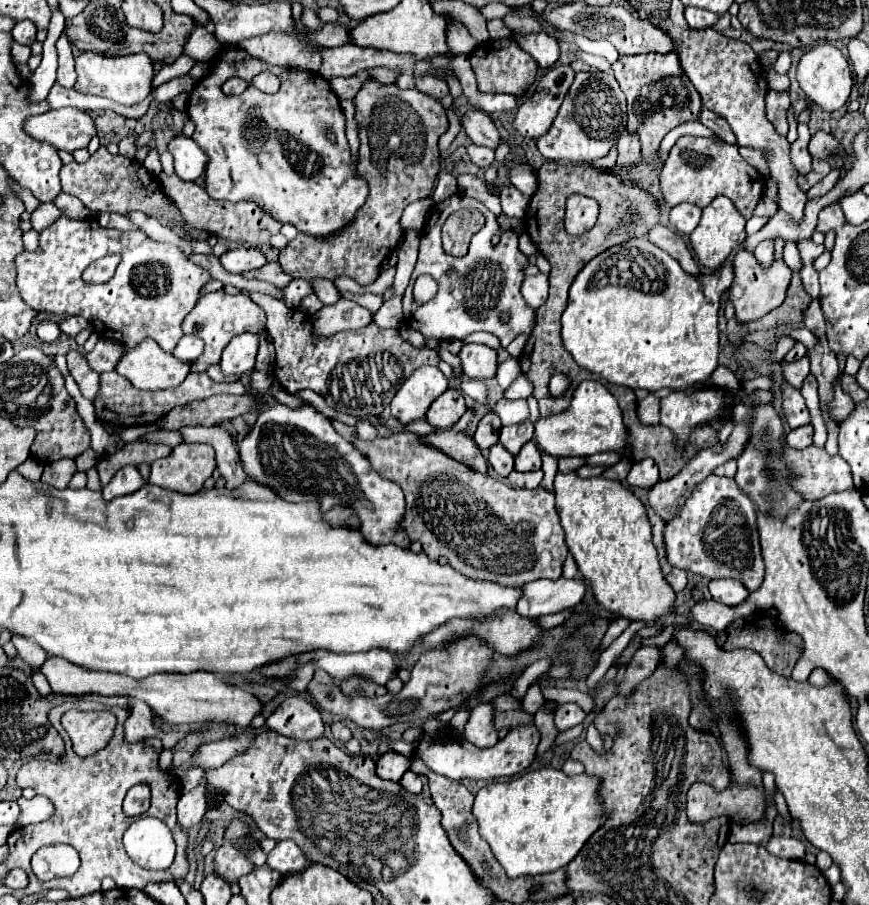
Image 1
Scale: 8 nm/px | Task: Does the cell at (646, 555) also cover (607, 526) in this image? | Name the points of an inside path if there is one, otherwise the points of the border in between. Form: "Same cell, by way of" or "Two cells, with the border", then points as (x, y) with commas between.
Same cell, by way of (625, 539)

